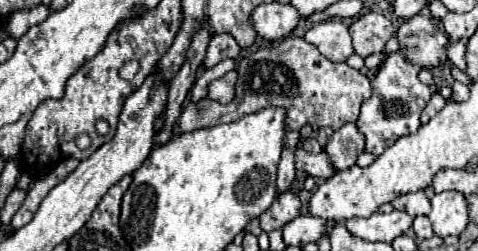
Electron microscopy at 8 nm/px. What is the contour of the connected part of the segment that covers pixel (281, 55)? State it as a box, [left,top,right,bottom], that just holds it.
[173,37,371,135]

